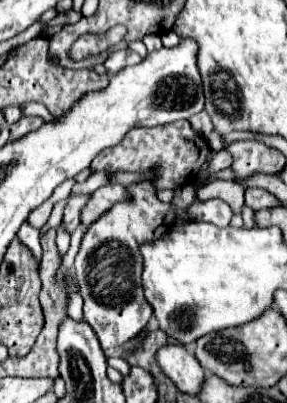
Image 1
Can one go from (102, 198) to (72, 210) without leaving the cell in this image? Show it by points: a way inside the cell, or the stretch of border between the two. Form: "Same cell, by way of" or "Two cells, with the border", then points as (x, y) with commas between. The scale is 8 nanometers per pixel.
Two cells, with the border (81, 222), (80, 212), (81, 209), (85, 207), (85, 203), (89, 200), (89, 195)

